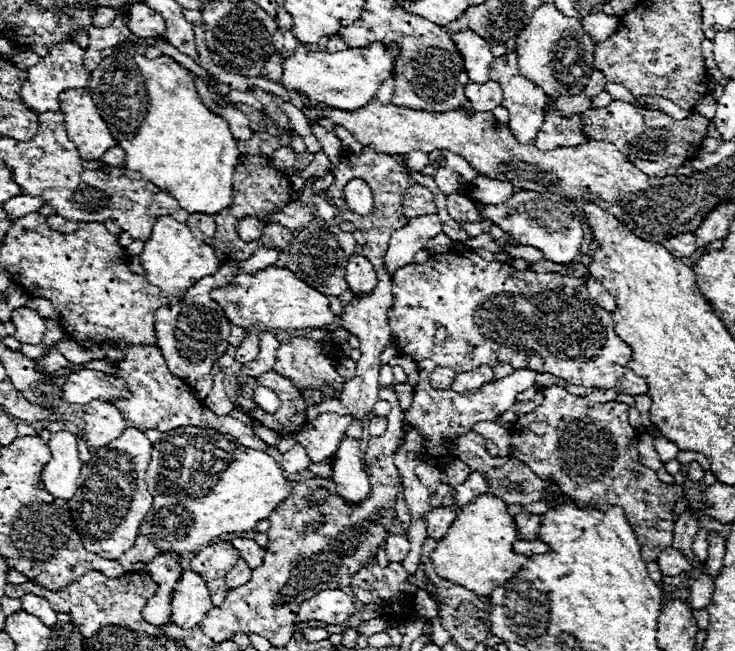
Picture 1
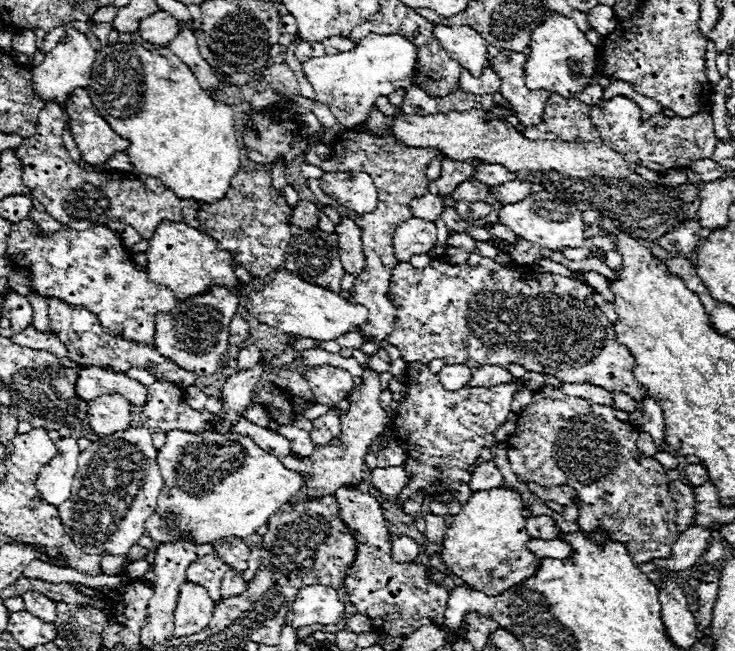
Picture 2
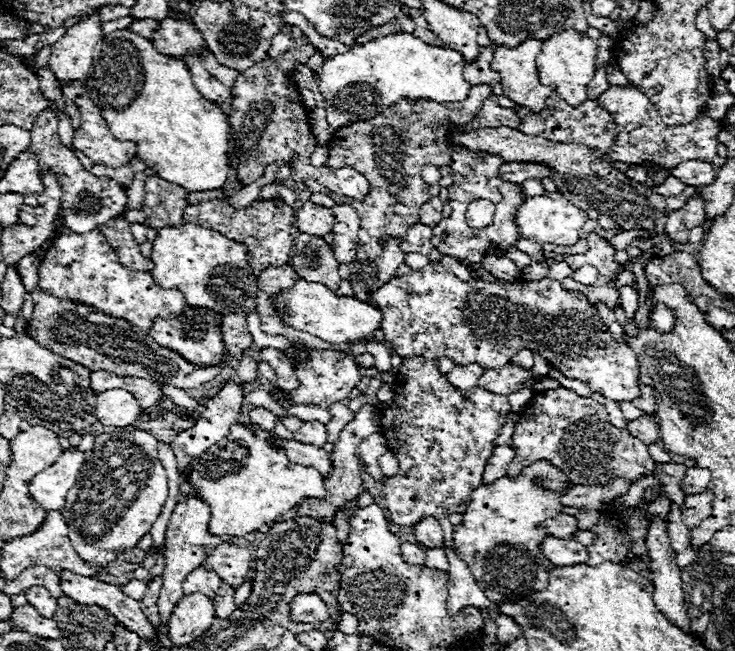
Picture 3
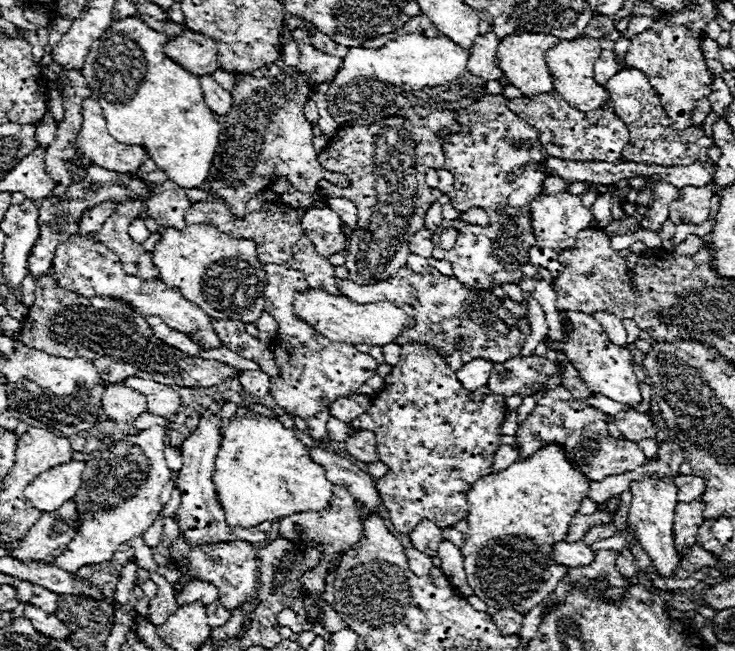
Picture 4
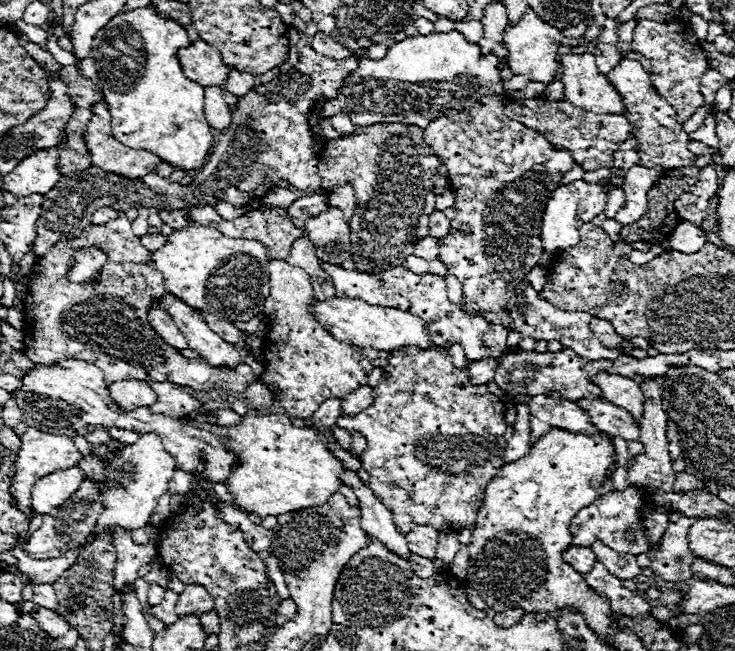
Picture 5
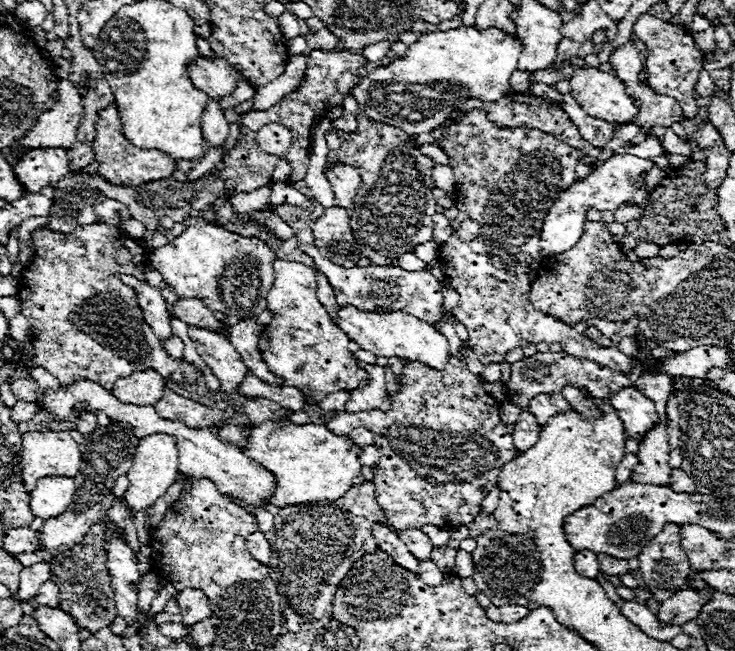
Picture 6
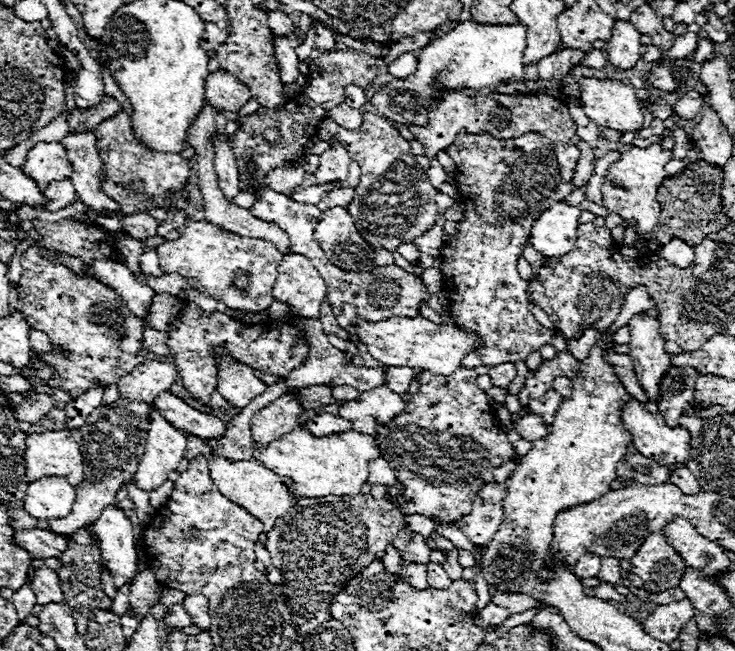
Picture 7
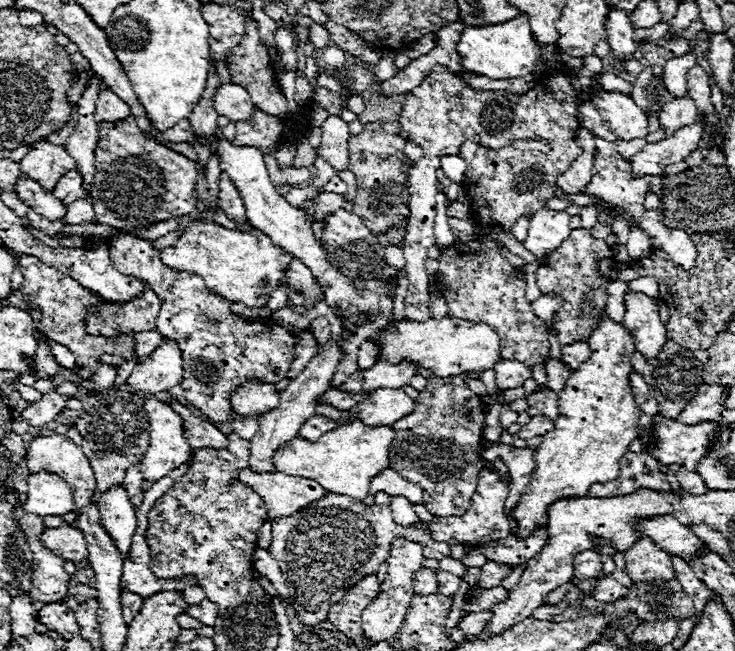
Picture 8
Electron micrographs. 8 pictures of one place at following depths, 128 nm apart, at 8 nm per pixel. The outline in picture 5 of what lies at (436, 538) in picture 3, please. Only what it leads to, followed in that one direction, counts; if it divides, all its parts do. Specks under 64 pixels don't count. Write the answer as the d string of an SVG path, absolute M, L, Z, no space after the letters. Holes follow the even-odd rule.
M418 526L406 534L408 548L424 558L436 558L436 530L432 526Z

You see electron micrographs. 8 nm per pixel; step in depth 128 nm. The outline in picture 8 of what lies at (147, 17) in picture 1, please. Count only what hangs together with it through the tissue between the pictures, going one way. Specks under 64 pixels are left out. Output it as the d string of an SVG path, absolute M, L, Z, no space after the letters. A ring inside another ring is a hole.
M222 84L220 92L214 96L214 108L230 122L238 122L248 120L256 106L252 104L248 90L240 88L238 84Z

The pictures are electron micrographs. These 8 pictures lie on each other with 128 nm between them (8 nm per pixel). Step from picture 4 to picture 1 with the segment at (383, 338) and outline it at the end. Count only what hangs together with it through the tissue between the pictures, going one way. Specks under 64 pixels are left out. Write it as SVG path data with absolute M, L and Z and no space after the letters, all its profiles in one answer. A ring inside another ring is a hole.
M268 266L256 274L240 274L236 276L234 284L212 290L212 298L222 306L230 324L240 324L242 328L254 326L258 330L284 330L284 332L304 328L328 330L328 326L334 322L328 296L298 280L288 268Z

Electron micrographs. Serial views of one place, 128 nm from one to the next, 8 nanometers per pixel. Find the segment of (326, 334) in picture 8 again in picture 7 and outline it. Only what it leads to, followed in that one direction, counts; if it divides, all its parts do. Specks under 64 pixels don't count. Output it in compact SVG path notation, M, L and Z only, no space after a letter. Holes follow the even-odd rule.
M324 300L324 308L322 308L322 312L320 312L320 322L324 324L324 332L326 332L326 334L336 334L338 338L348 340L348 332L344 332L344 330L338 326L336 316L332 314L332 306L330 306L328 300Z

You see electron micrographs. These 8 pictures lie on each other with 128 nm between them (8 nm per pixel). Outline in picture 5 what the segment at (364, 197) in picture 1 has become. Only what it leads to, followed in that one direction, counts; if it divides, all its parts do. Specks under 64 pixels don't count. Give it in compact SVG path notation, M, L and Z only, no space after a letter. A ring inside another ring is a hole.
M302 46L298 64L284 74L286 82L282 82L282 78L274 78L272 82L252 88L246 96L238 98L238 106L232 112L230 130L224 130L216 136L216 146L208 156L208 162L198 174L194 174L188 186L180 182L168 182L158 174L148 174L140 180L128 180L96 166L86 168L84 172L72 172L72 176L62 176L56 188L44 194L42 216L36 224L36 256L42 258L58 240L80 236L80 232L90 226L92 214L102 206L122 212L136 208L138 218L134 220L134 232L144 236L148 230L146 218L150 214L170 208L198 208L200 204L206 204L206 196L242 208L248 200L264 196L278 180L290 182L298 190L318 192L320 178L316 170L316 154L312 152L312 128L308 124L308 114L314 110L318 100L336 98L344 80L356 68L358 60L354 56L334 60L318 54L310 46Z

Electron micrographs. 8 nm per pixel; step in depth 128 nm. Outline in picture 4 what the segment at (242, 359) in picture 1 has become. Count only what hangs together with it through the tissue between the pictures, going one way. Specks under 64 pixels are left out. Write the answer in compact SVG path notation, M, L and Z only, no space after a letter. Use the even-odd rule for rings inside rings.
M244 370L240 376L238 376L242 388L246 394L250 396L256 396L256 398L262 398L270 392L270 376L264 374L262 370L258 372L250 372L250 370Z

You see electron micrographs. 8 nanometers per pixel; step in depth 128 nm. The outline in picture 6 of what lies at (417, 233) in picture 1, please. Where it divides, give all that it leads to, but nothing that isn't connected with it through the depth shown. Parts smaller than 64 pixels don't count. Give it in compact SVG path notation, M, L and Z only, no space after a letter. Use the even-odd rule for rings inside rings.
M430 240L430 242L418 244L418 246L414 248L414 254L416 254L422 262L430 262L430 260L434 260L434 258L438 256L438 250L440 250L440 244L436 244L434 240Z

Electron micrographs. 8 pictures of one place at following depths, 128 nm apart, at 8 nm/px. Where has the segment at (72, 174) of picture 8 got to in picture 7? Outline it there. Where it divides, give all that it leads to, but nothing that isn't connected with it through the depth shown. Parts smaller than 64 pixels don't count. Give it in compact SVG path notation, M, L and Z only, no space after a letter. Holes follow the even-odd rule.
M66 178L66 180L56 180L52 182L46 190L44 190L44 198L48 200L48 210L54 212L54 210L62 210L66 208L68 204L72 204L78 196L76 196L76 190L72 186L72 180Z

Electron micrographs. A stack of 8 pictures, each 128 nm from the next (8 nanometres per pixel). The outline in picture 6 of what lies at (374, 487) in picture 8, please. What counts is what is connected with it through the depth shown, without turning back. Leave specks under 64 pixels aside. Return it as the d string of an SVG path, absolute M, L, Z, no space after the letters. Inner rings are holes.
M366 446L362 456L360 456L360 462L368 468L376 468L376 460L380 458L380 452L374 448L374 446Z

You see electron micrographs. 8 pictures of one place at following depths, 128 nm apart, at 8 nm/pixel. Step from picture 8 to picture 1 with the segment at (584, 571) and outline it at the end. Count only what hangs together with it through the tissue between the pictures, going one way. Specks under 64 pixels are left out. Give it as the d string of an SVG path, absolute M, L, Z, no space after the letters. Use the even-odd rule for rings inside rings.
M520 540L520 542L516 542L514 550L524 556L532 556L532 554L540 554L540 552L550 552L550 546L540 540Z

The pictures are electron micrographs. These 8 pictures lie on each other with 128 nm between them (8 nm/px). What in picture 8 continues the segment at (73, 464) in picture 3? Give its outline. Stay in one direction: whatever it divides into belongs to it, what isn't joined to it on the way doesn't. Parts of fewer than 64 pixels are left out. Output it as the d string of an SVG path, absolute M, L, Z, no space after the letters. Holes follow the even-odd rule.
M38 472L28 476L28 498L24 512L36 516L64 516L74 510L72 490L68 484L50 472Z

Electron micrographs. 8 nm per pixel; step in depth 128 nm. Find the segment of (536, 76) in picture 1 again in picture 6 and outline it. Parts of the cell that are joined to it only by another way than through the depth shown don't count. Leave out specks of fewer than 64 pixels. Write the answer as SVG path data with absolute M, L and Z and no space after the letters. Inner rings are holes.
M578 68L570 78L570 94L576 102L600 120L628 124L638 116L632 96L626 92L622 80L596 68Z

